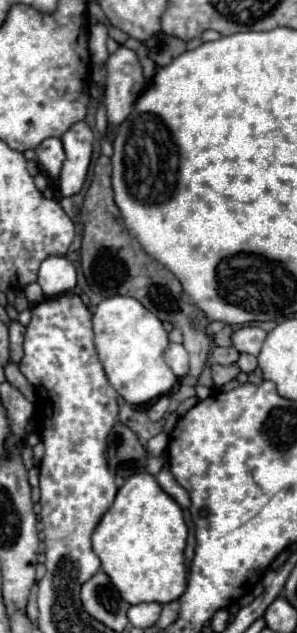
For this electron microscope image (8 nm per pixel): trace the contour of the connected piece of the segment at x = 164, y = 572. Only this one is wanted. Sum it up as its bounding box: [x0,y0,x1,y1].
[92,474,188,604]

